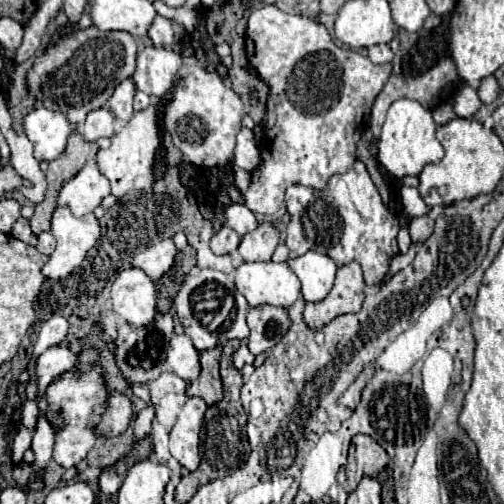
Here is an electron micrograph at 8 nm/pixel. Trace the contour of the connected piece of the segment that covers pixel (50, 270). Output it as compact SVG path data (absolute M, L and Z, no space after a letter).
M56 207L52 215L52 235L56 237L56 249L42 273L48 279L60 279L80 267L86 253L98 243L100 223L94 213L72 217L68 207Z

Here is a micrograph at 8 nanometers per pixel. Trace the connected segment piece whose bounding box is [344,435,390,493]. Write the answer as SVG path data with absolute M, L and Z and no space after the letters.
M356 435L350 445L348 465L346 465L346 485L344 489L350 493L364 477L376 477L386 465L390 457L388 453L368 435Z

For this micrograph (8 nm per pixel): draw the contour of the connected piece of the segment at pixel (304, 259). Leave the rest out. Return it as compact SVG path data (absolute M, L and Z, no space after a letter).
M308 251L302 257L290 259L288 265L296 273L296 277L300 279L302 295L308 303L322 301L330 293L338 267L328 255Z

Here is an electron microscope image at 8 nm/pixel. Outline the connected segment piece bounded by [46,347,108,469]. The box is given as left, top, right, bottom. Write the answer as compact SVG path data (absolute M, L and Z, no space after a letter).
M84 347L78 355L78 369L62 373L58 381L46 389L46 399L48 399L46 417L50 419L56 411L62 411L66 419L66 427L56 431L56 443L54 443L54 461L64 469L78 465L88 455L88 451L96 441L92 427L98 423L108 395L108 387L104 383L104 371L100 365L96 365L96 361L98 361L98 353L92 347Z

